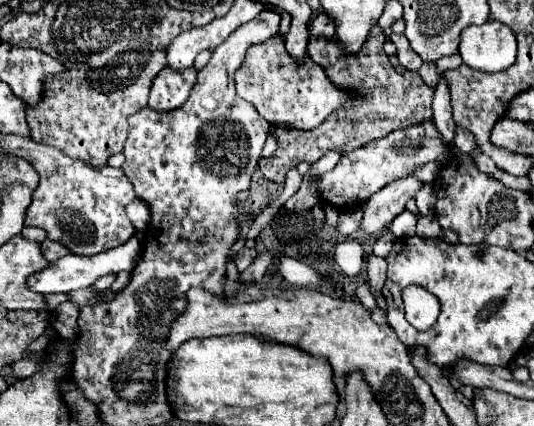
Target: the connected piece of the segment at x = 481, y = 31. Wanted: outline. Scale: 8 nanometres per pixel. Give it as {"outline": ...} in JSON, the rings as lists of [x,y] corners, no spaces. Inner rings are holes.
{"outline":[[[499,21],[465,27],[459,35],[459,55],[465,65],[485,73],[505,71],[515,63],[517,41],[509,27]]]}

